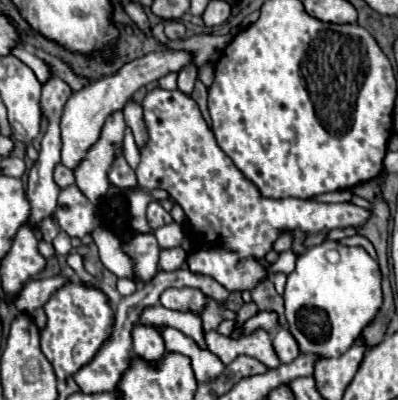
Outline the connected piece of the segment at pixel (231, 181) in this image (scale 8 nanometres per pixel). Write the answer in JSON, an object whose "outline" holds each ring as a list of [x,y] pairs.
{"outline":[[[158,87],[144,97],[142,107],[150,139],[140,151],[142,159],[136,169],[138,185],[148,191],[166,189],[174,197],[188,217],[190,227],[186,231],[190,239],[198,243],[198,249],[186,261],[190,271],[216,279],[228,291],[252,291],[268,275],[258,259],[272,249],[282,229],[300,229],[306,235],[316,235],[330,229],[358,227],[370,217],[366,209],[352,203],[264,197],[218,147],[196,101],[182,91]]]}

